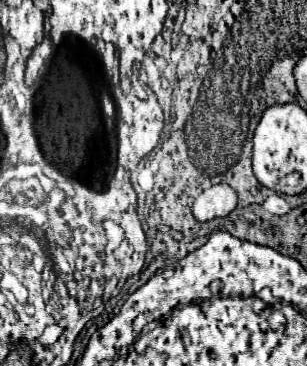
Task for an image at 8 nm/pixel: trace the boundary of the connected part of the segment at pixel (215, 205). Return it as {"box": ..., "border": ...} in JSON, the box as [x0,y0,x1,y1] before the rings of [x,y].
{"box":[192,183,238,223],"border":[[[218,183],[218,185],[204,189],[196,197],[192,205],[192,213],[200,223],[204,223],[216,217],[226,217],[228,213],[234,211],[236,205],[238,205],[236,191],[226,183]]]}

